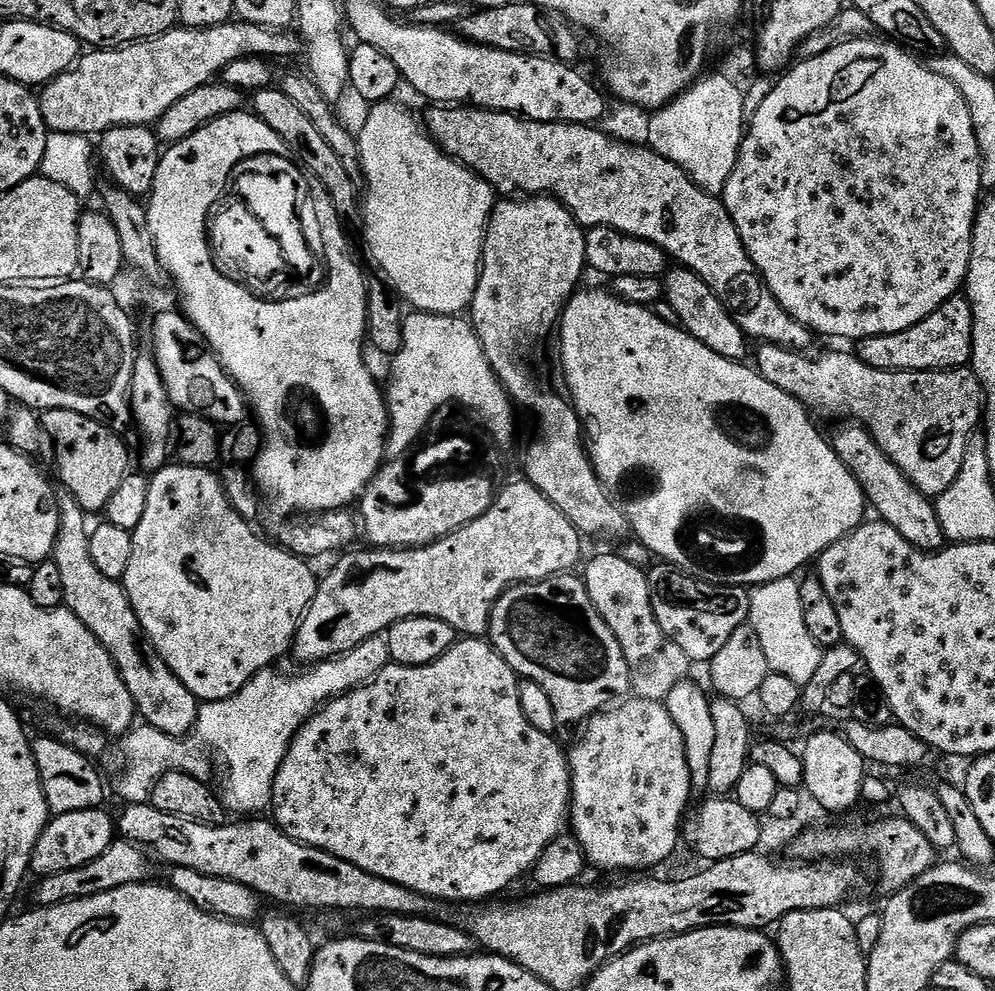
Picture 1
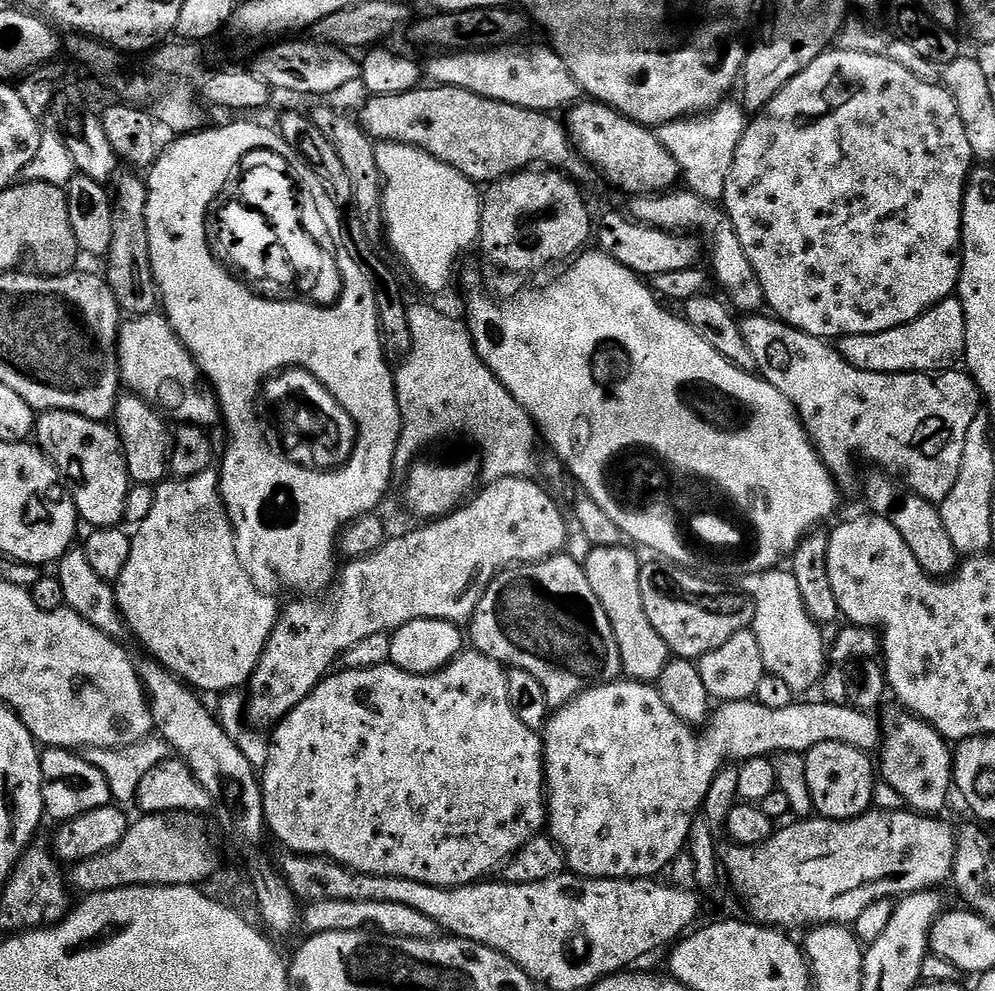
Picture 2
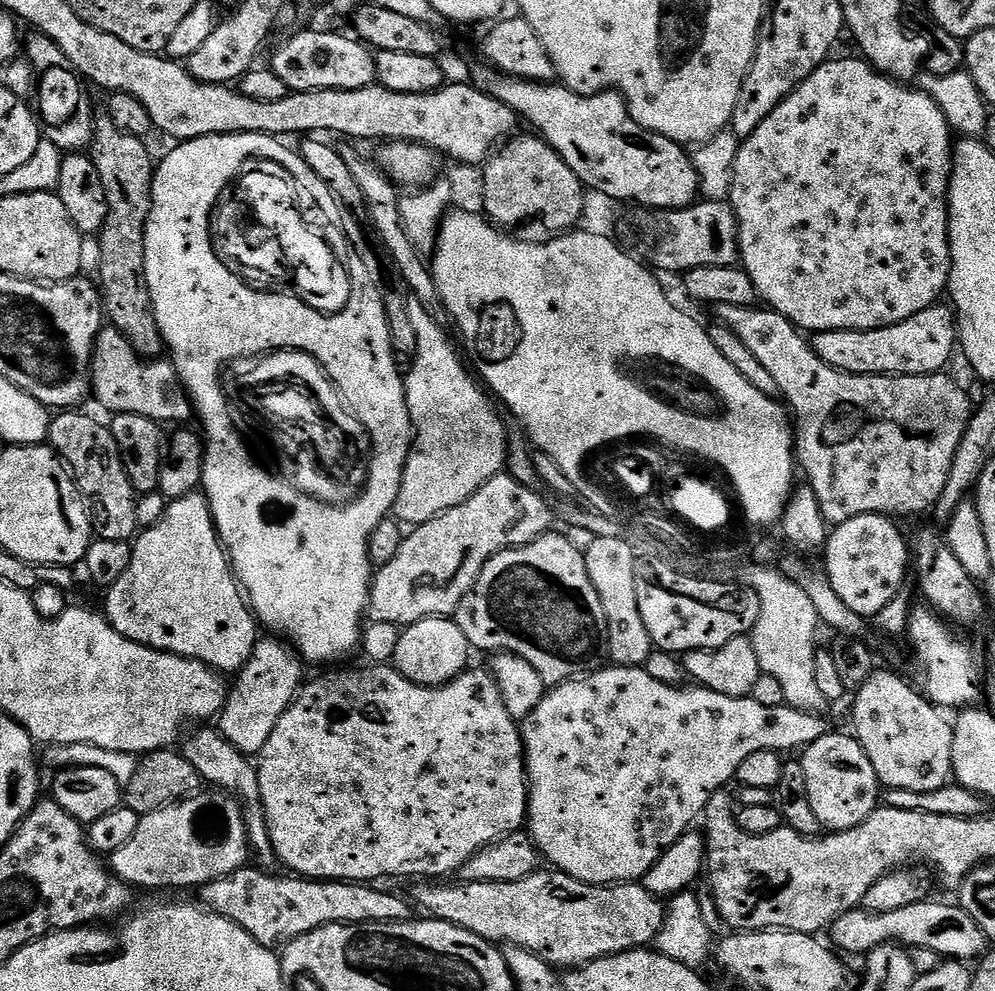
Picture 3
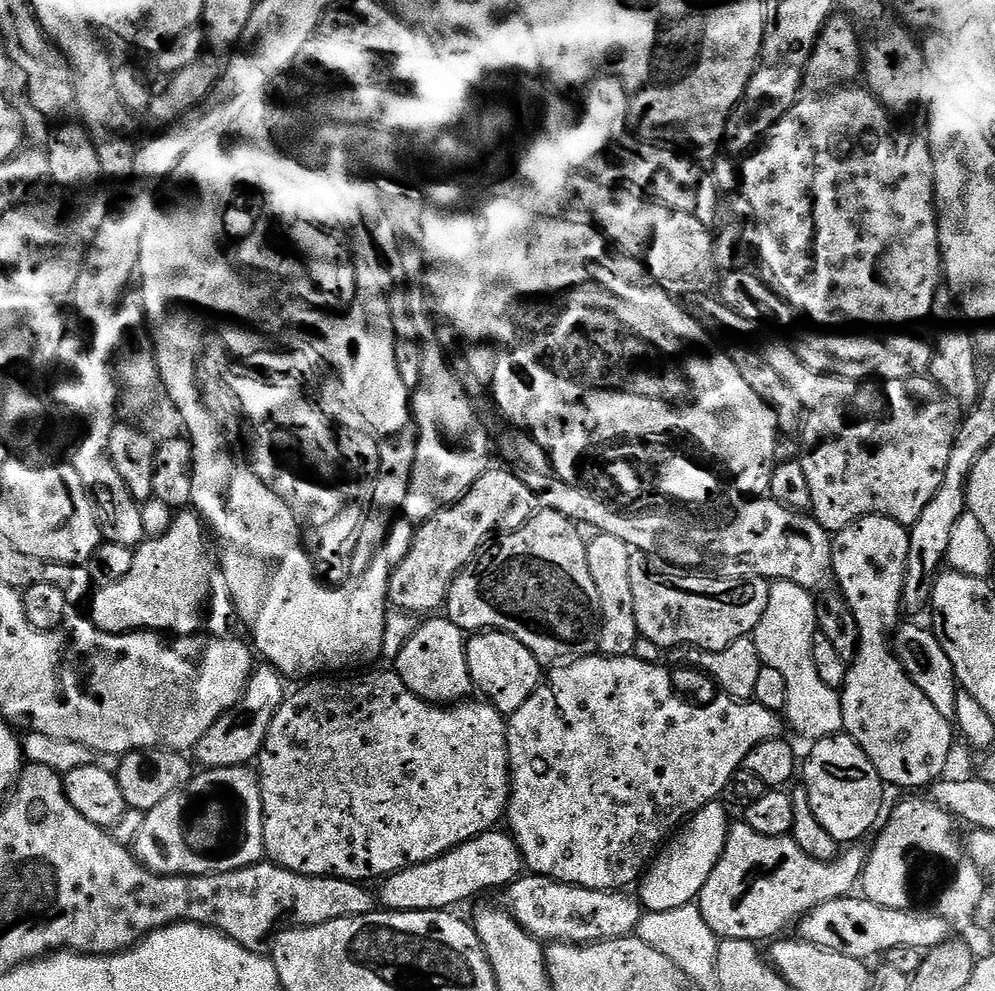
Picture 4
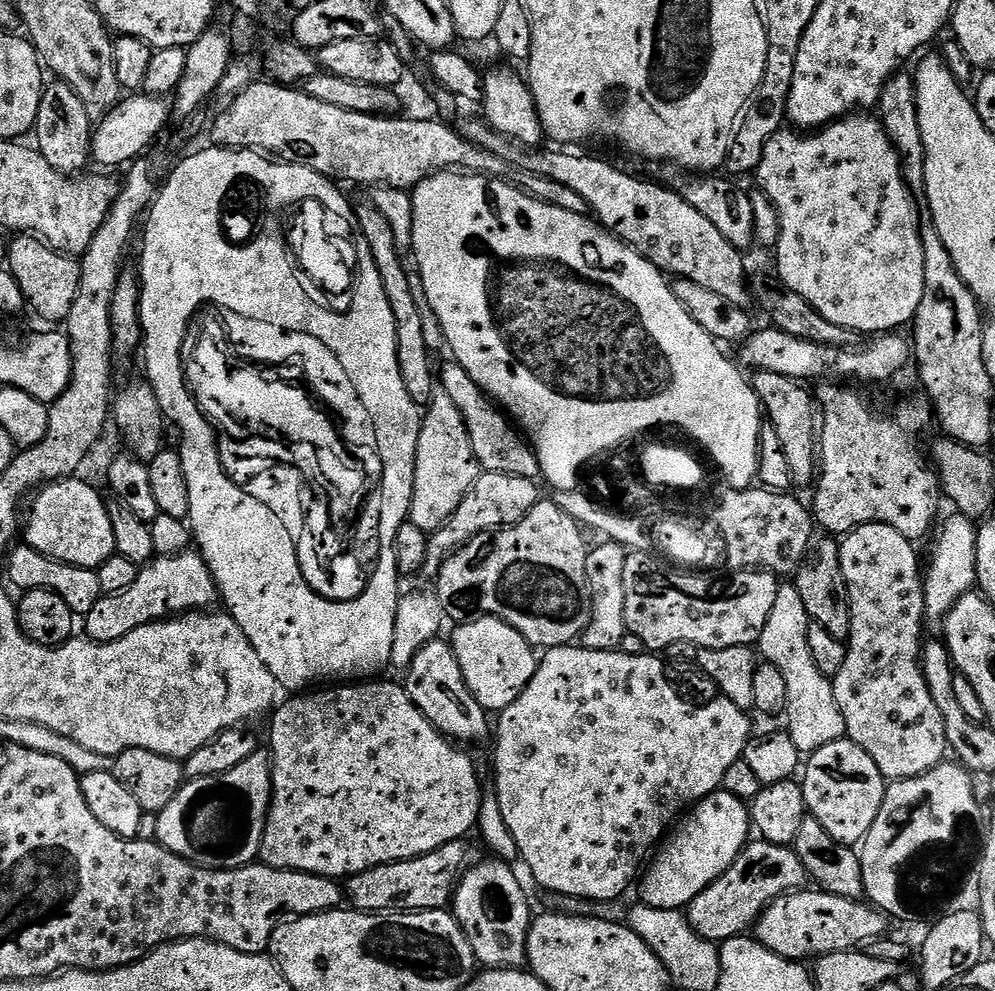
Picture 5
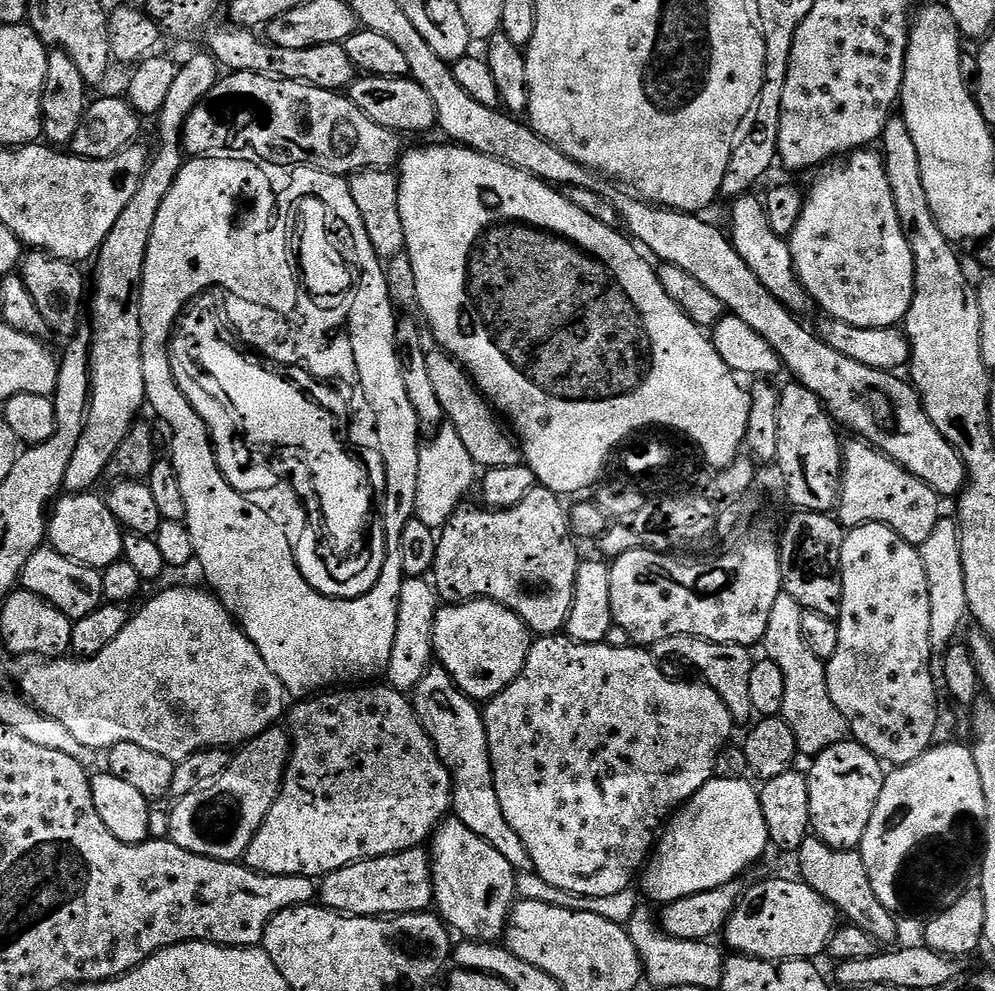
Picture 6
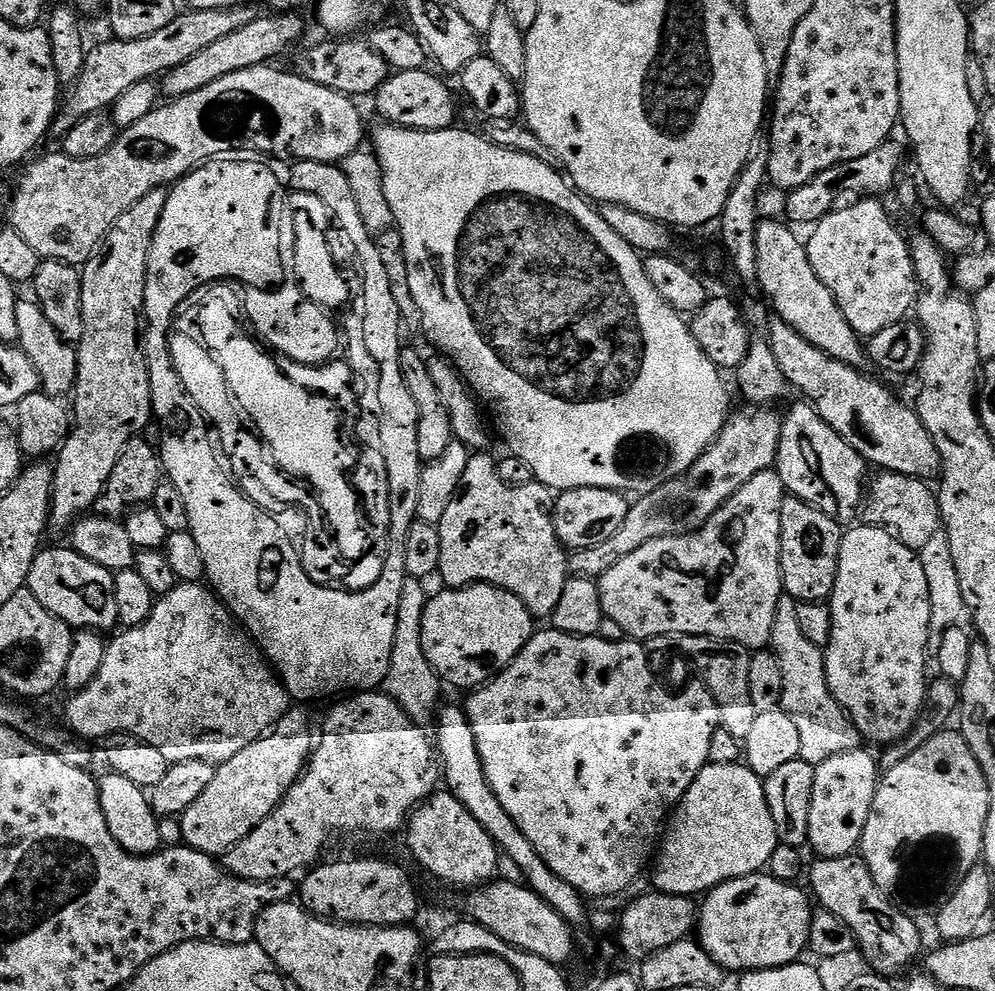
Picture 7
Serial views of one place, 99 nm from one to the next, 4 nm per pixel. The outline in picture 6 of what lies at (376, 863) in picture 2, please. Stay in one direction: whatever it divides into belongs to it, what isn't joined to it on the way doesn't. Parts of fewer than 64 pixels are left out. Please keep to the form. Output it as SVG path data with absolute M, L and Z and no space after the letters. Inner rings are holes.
M348 686L343 690L332 690L327 694L316 694L304 698L287 717L290 729L292 754L288 758L288 767L284 769L284 785L280 787L280 797L270 806L270 814L262 822L258 834L250 842L243 858L243 865L261 876L311 876L323 878L334 870L342 870L351 864L363 860L382 858L390 854L405 852L411 848L419 848L436 831L438 825L452 812L452 776L448 767L442 763L432 739L426 734L422 722L412 709L412 701L403 692L391 686L384 688L368 688L372 686Z

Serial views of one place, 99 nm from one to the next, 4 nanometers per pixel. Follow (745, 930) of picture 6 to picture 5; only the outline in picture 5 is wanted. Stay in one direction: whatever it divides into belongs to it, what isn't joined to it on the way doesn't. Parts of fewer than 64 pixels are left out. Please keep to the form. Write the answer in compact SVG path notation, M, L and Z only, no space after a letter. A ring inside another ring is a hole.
M797 890L779 896L764 909L754 925L754 936L762 946L784 959L808 962L826 954L851 952L887 933L884 931L890 925L889 917L871 903L819 890L808 891Z

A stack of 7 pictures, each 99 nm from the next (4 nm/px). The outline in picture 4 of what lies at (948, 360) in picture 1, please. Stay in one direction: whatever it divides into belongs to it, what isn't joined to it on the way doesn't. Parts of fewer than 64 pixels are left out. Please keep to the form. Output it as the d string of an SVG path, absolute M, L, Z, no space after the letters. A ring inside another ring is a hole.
M812 330L805 336L794 340L794 347L798 358L810 366L818 374L837 376L847 380L859 380L861 382L883 382L885 380L905 380L911 376L923 376L932 367L934 344L924 336L911 336L908 330L888 330L885 336L843 336L840 330Z

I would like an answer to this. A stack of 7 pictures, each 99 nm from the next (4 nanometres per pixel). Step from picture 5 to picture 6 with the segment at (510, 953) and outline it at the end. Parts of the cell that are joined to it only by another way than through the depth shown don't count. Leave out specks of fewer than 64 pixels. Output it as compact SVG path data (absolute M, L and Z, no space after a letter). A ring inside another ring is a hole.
M446 818L436 828L430 837L430 863L432 865L432 898L435 911L441 920L457 937L465 936L476 944L496 944L508 928L508 916L512 913L512 905L516 903L516 874L515 868L490 846L474 830L462 826L455 818Z

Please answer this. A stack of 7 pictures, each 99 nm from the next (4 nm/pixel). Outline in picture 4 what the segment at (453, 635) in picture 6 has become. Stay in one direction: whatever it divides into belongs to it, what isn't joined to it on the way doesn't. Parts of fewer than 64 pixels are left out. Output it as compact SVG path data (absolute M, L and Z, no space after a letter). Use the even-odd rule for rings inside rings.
M478 632L468 642L468 665L472 687L499 712L511 714L534 694L542 679L542 662L518 638L505 632Z

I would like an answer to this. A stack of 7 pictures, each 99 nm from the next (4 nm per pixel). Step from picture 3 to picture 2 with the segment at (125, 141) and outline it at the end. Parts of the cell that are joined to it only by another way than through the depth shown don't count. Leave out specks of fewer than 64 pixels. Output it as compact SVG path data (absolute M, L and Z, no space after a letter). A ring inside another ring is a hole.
M124 170L115 181L114 238L110 238L110 250L106 257L108 263L106 279L110 290L118 302L121 313L132 318L155 313L161 303L156 279L152 273L150 238L146 230L148 186L141 177L139 180L135 175L139 176L135 171Z

